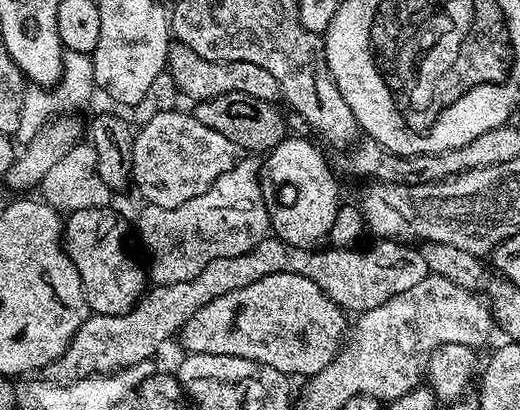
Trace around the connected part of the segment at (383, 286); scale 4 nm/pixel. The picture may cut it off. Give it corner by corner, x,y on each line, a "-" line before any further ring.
269,237
256,250
249,251
246,255
218,257
214,261
210,261
210,265
206,265
206,269
202,269
202,273
198,273
198,277
194,277
190,281
178,281
174,285
153,286
140,302
126,313
121,315
89,314
84,324
78,329
76,336
70,341
68,348
64,350
64,354
56,360
54,370
61,375
61,377
59,376
61,380
71,381
118,372
123,367
134,366
136,362
153,358
157,354
155,351
171,335
173,338
180,328
186,325
186,321
190,321
190,317
194,317
194,313
198,313
198,309
210,305
210,301
214,301
214,297
222,297
234,289
242,289
242,285
250,285
275,271
293,271
302,277
308,277
314,285
318,285
318,289
322,289
324,295
333,299
348,313
353,313
352,311
363,313
374,309
378,305
390,301
390,297
394,297
398,293
406,293
406,289
414,289
414,285
418,285
418,281
422,281
430,274
426,261
419,255
415,246
404,241
376,242
380,243
366,248
365,251
350,247
337,247
327,249
328,251
312,249
305,253
303,250
289,247
288,244
280,242
275,237

